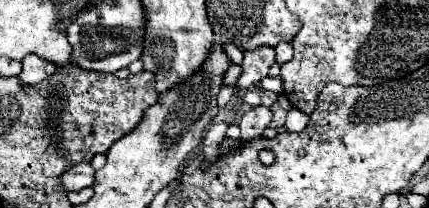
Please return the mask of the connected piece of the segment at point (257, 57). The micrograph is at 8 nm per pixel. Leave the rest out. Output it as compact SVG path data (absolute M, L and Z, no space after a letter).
M260 47L254 51L244 51L244 61L242 61L242 75L236 83L236 89L248 89L250 85L258 83L262 77L268 75L272 63L274 63L274 49Z

